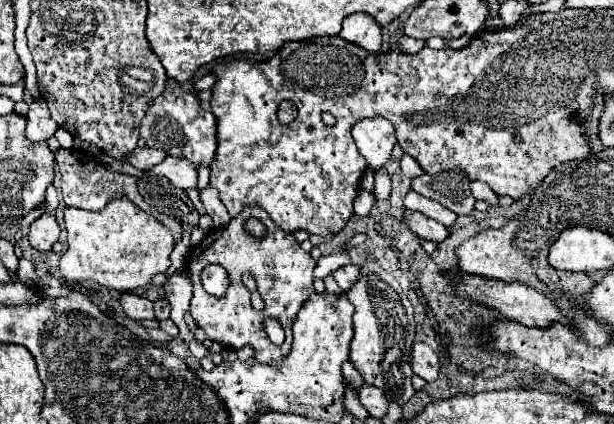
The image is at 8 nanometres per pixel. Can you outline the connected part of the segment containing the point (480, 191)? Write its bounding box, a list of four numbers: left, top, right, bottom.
[471,180,497,206]

